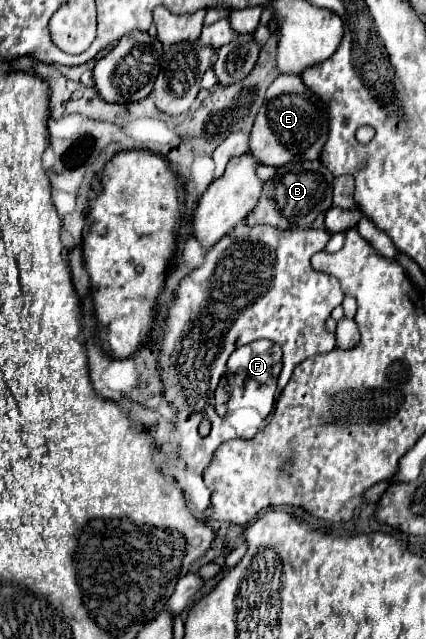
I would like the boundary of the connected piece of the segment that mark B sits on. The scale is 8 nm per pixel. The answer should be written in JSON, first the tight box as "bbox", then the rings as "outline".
{"bbox":[247,160,333,228],"outline":[[[305,160],[301,164],[285,164],[277,168],[277,174],[263,184],[261,200],[247,216],[249,226],[269,224],[277,228],[307,228],[319,214],[331,208],[333,174],[319,160]]]}

